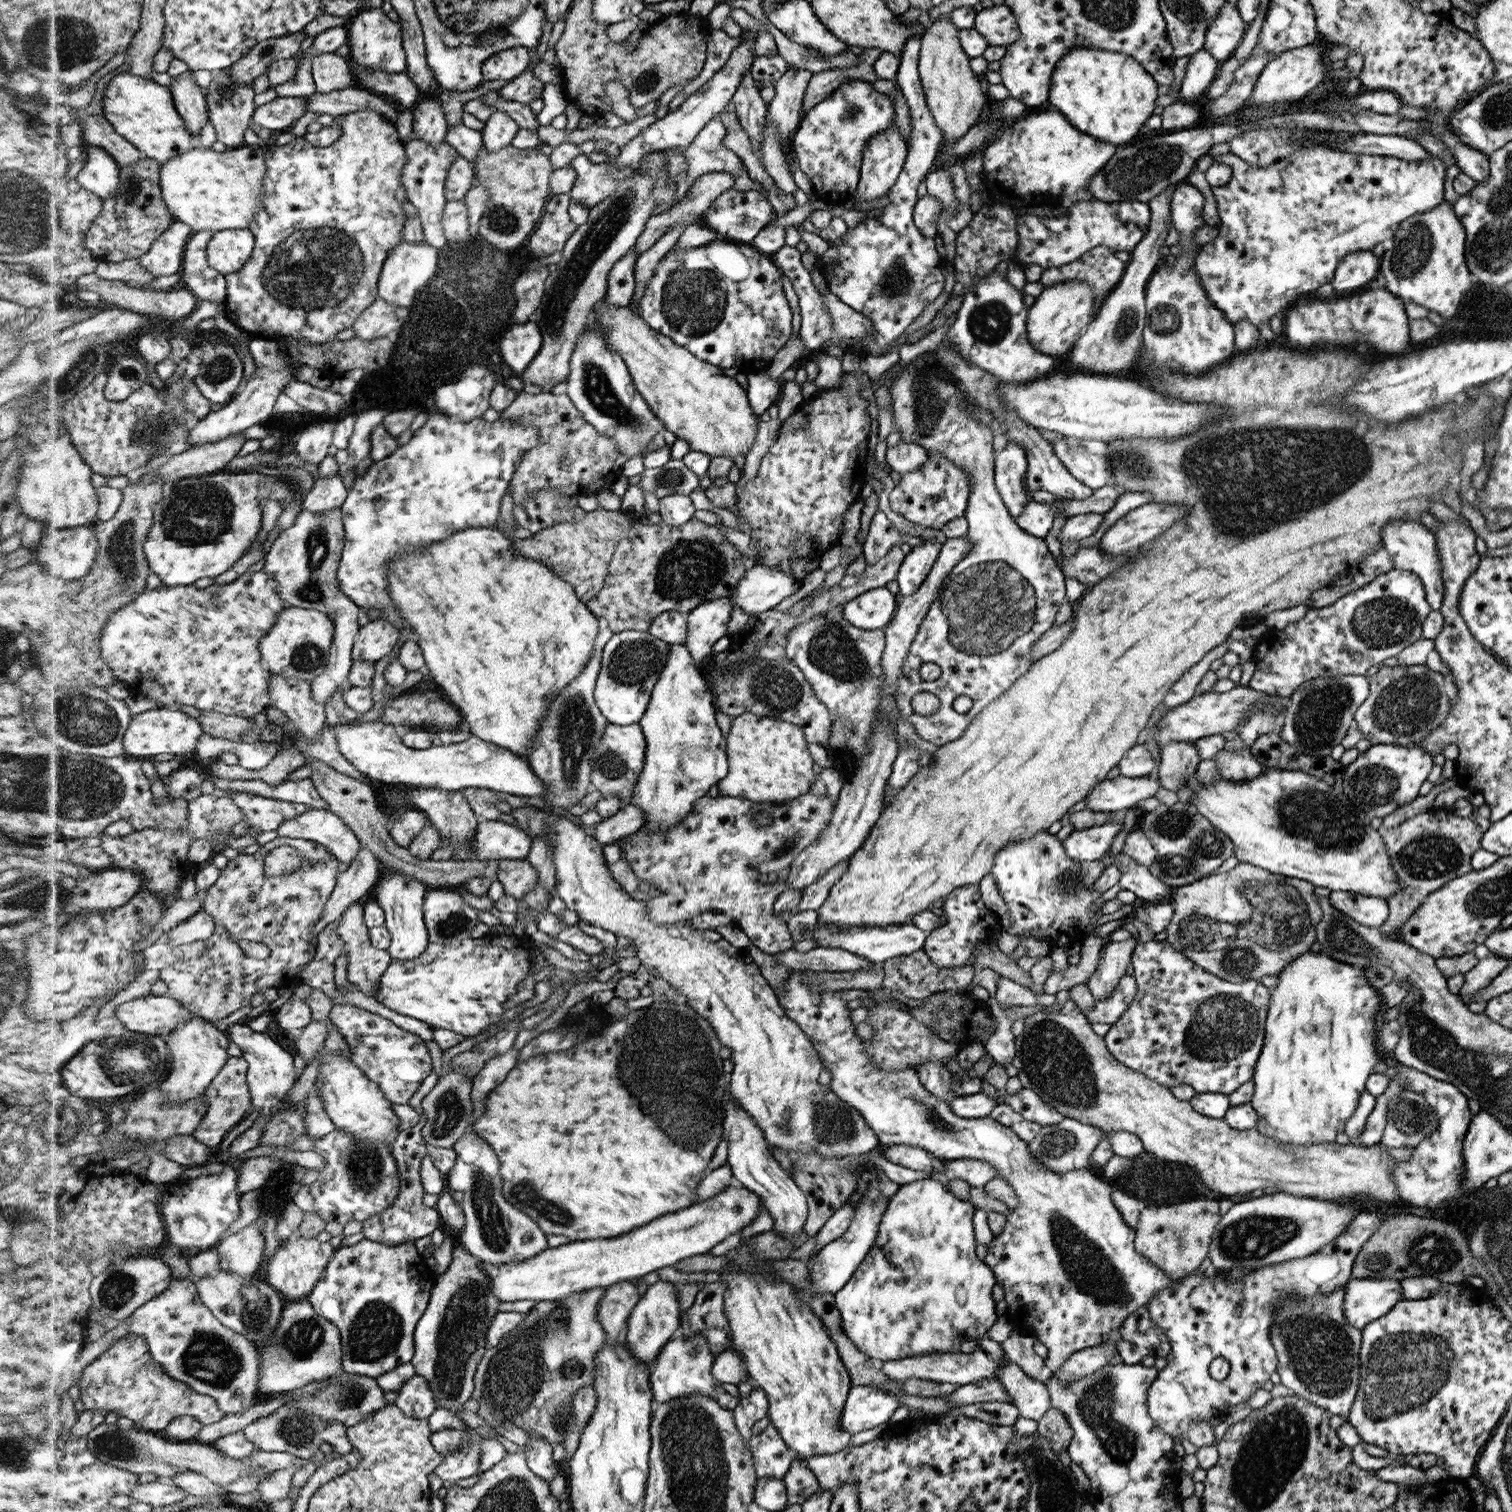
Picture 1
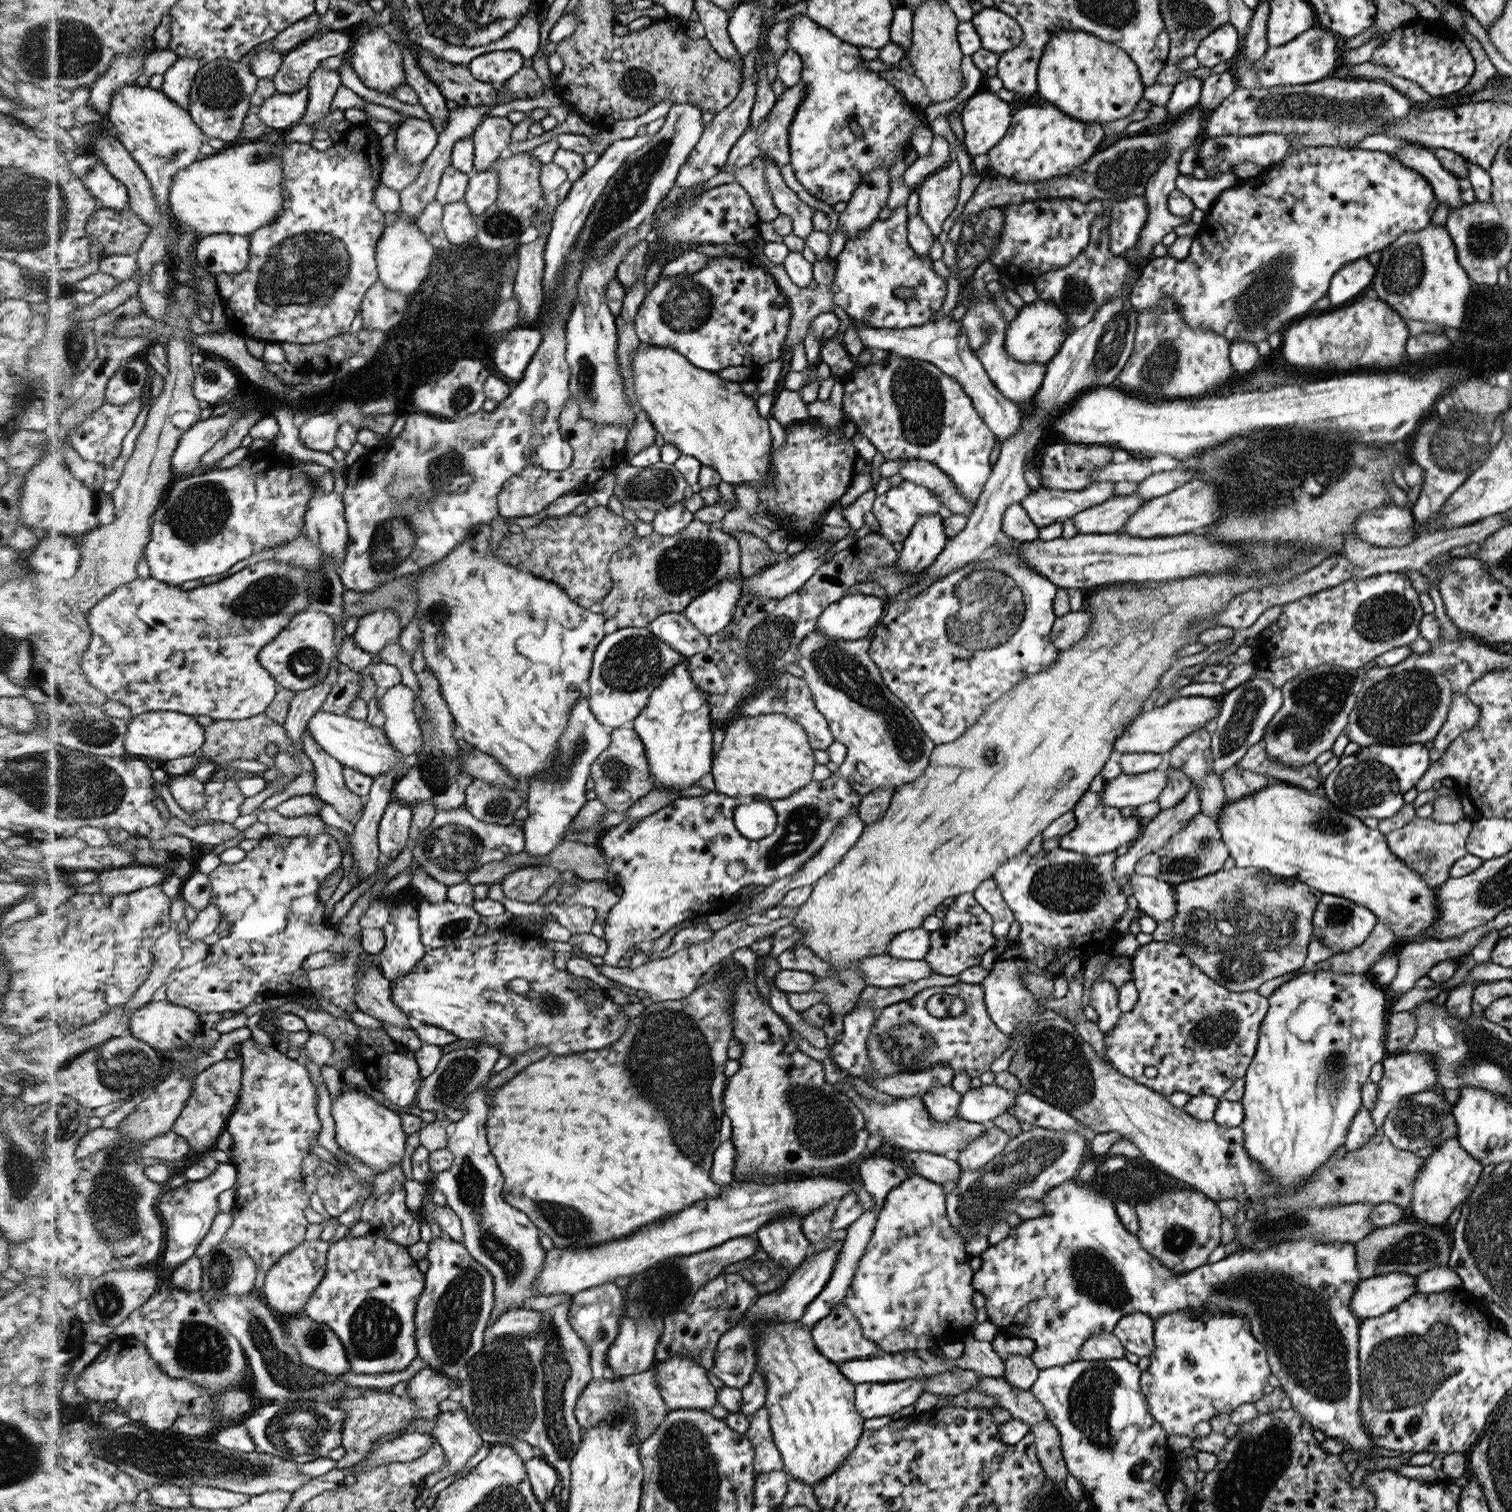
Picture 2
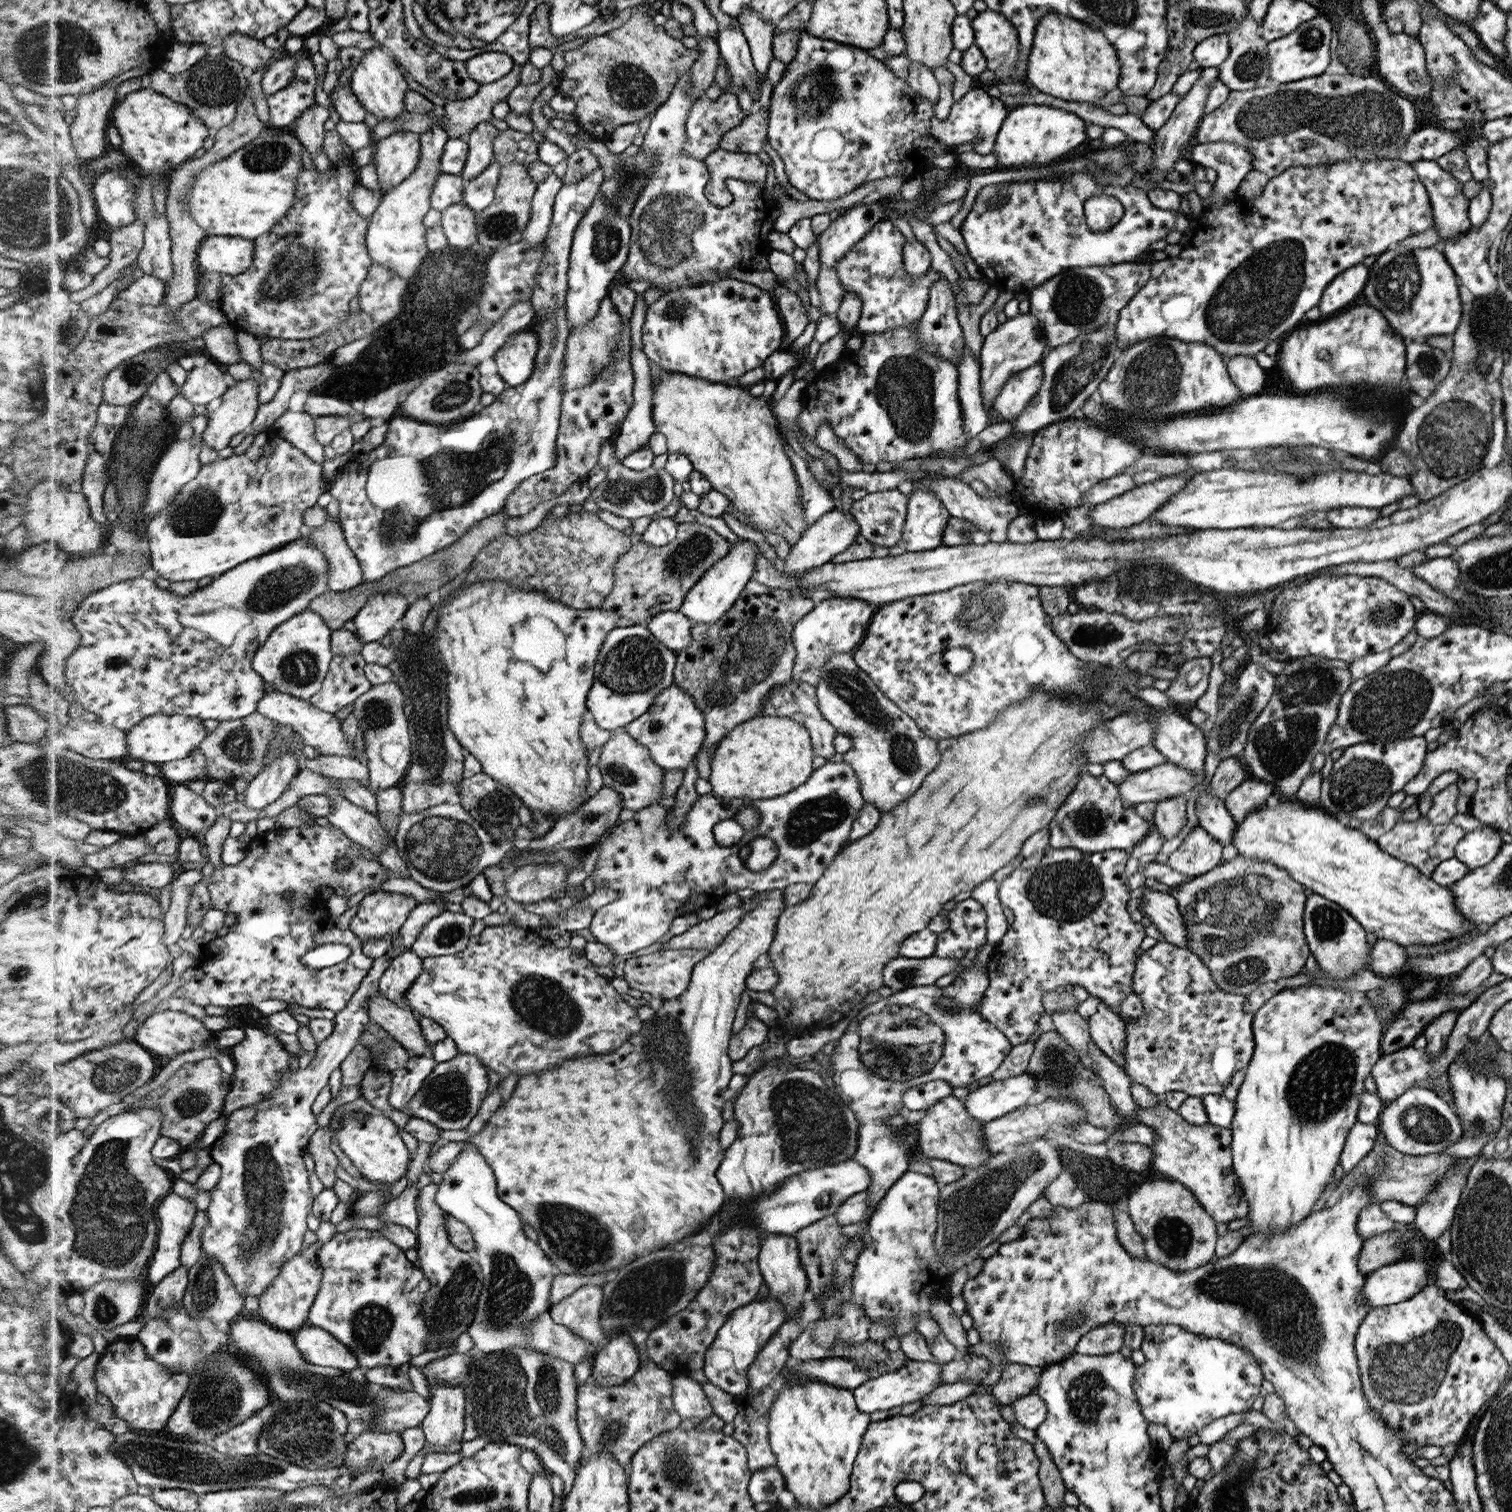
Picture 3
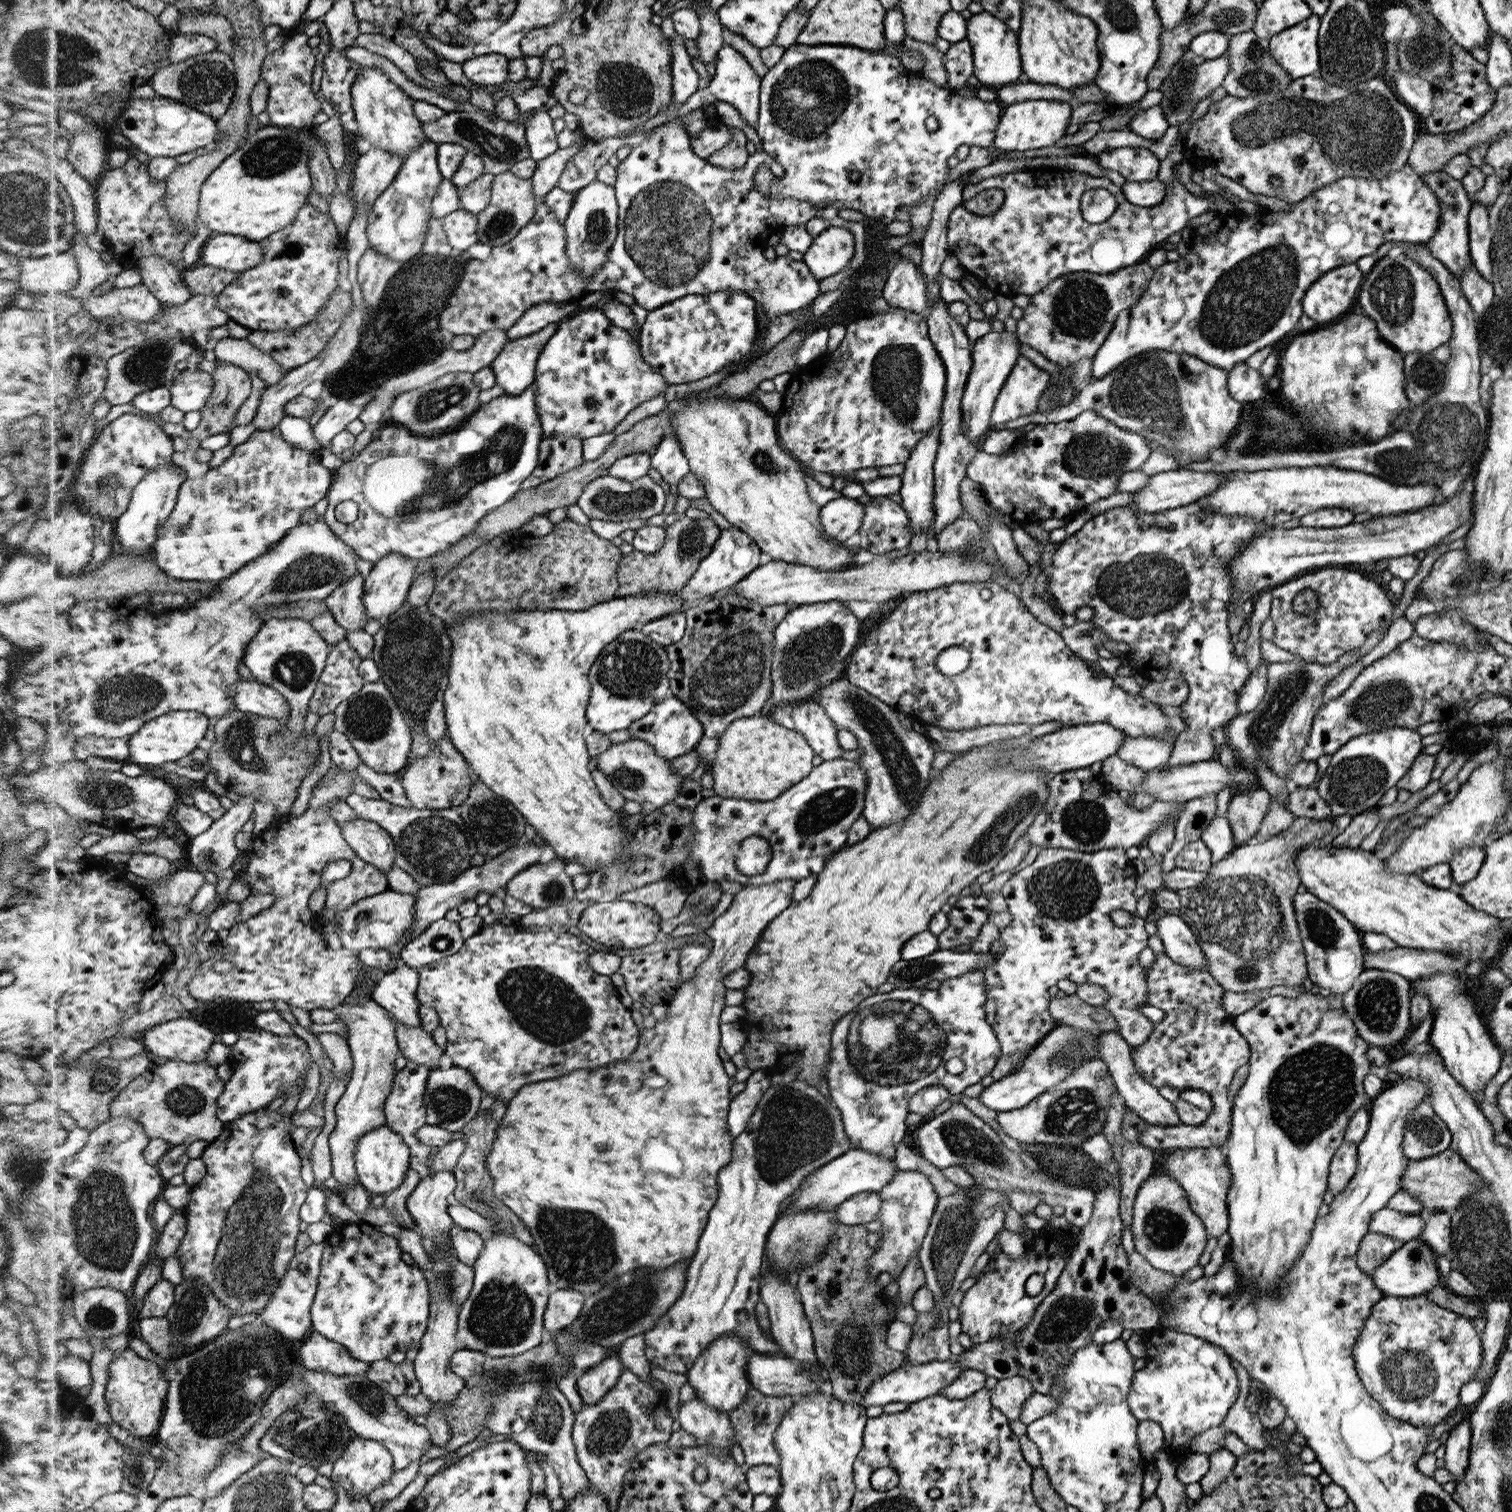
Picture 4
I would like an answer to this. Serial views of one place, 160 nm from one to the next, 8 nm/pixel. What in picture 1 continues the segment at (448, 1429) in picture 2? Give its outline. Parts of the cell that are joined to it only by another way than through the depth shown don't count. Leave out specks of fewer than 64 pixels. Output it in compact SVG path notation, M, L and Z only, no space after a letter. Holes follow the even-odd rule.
M462 1430L466 1437L470 1437L470 1444L462 1446L456 1454L450 1454L435 1469L436 1475L442 1482L456 1484L458 1480L470 1478L479 1474L480 1436L475 1430Z

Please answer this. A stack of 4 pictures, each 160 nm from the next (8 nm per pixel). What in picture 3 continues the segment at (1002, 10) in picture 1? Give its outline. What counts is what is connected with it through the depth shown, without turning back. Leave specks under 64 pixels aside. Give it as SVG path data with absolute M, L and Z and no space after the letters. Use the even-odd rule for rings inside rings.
M987 9L971 20L971 26L974 30L974 45L984 53L986 57L986 68L994 72L995 78L1011 78L1015 68L1017 68L1018 54L1018 32L1015 25L1003 16L1002 13L993 12Z

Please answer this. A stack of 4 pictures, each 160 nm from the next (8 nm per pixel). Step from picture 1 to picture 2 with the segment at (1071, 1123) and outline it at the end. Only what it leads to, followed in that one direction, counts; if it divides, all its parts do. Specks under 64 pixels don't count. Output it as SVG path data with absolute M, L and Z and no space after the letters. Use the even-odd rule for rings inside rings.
M1029 1127L1024 1130L1012 1138L1004 1150L994 1159L989 1160L981 1169L961 1171L956 1188L946 1195L946 1212L951 1225L965 1242L969 1242L974 1234L987 1236L995 1224L1006 1221L1008 1215L1016 1213L1016 1207L1021 1200L1032 1198L1040 1201L1051 1188L1073 1179L1078 1169L1084 1164L1082 1158L1088 1148L1086 1139L1086 1135L1073 1130L1066 1132L1065 1130L1048 1130L1040 1127Z

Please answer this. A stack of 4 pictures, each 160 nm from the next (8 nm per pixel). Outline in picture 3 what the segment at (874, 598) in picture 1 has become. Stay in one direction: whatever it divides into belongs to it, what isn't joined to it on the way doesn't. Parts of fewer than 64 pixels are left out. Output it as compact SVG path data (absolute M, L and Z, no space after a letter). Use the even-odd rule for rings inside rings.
M832 597L816 602L815 607L799 620L791 632L796 649L794 678L800 676L800 670L802 672L810 668L818 670L827 664L833 654L848 652L862 643L872 614L874 610L868 606L868 602L854 598Z

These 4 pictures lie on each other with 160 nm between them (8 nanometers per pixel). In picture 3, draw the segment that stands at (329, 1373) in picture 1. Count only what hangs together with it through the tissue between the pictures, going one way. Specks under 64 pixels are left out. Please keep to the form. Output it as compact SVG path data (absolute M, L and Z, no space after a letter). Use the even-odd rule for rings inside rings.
M308 1325L294 1332L296 1348L311 1365L351 1371L360 1366L350 1349L320 1327Z

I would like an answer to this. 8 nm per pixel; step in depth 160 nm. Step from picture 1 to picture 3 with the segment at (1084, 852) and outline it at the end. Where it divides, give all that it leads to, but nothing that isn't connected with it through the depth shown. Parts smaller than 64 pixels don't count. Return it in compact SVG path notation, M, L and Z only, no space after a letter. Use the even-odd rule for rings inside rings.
M1082 766L1074 790L1056 811L1049 828L1049 847L1052 849L1077 848L1085 853L1125 850L1140 843L1150 830L1148 818L1134 812L1134 806L1124 808L1120 802L1118 785L1104 775L1092 776Z

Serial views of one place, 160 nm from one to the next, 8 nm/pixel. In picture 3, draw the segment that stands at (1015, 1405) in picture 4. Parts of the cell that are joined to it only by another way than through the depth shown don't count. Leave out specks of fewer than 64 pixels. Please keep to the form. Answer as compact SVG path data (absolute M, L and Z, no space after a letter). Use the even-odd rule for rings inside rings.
M1016 1362L1007 1363L998 1382L990 1389L1002 1405L1012 1405L1015 1400L1036 1392L1039 1378L1038 1369Z

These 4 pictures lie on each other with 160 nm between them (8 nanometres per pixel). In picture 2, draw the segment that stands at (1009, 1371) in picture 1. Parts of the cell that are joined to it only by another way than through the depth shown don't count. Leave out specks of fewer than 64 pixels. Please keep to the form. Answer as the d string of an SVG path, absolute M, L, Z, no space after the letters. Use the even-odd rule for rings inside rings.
M968 1335L963 1345L963 1353L953 1364L960 1369L976 1371L984 1377L1003 1378L1006 1372L1004 1361L996 1355L991 1342L977 1341L973 1335Z

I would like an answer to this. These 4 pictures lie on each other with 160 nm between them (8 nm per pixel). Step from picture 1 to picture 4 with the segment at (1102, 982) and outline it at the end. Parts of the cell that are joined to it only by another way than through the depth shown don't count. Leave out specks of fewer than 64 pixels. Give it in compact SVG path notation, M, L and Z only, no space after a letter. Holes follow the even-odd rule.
M1107 1030L1100 1033L1096 1038L1099 1048L1100 1059L1110 1070L1110 1076L1115 1082L1115 1090L1125 1101L1128 1108L1132 1109L1140 1118L1152 1125L1163 1125L1168 1127L1180 1127L1182 1122L1173 1102L1166 1100L1155 1086L1143 1080L1140 1073L1135 1069L1131 1056L1132 1046L1128 1044L1116 1030Z

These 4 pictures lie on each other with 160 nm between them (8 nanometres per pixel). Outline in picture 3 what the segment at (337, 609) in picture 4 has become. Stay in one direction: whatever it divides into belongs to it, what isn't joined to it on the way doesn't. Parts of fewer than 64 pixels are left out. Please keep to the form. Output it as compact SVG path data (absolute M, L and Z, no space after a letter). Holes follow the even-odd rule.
M330 516L322 527L304 527L303 536L316 545L329 562L328 588L330 591L350 591L363 584L362 569L354 552L344 538L340 521L333 522Z

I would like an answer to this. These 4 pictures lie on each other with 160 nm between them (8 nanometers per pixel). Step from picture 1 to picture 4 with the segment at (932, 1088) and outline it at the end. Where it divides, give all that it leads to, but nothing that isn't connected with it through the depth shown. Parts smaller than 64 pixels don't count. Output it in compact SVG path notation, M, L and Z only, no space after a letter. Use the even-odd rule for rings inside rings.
M955 1100L945 1112L933 1118L925 1118L925 1123L917 1133L917 1152L929 1160L936 1168L964 1168L974 1180L988 1190L997 1190L1007 1196L1010 1207L1021 1215L1034 1212L1039 1204L1046 1203L1052 1209L1064 1207L1064 1216L1074 1228L1088 1224L1093 1214L1095 1192L1087 1187L1066 1185L1051 1178L1050 1175L1032 1171L1022 1157L1015 1151L1007 1149L998 1133L974 1115L961 1102Z

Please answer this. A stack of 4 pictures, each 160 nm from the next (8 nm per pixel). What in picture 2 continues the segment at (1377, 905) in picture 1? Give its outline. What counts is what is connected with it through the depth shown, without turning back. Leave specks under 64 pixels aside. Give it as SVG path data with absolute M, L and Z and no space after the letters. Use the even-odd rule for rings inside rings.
M1322 893L1312 917L1312 925L1314 925L1312 939L1328 948L1334 947L1336 953L1350 953L1366 942L1376 924L1377 918L1369 908L1341 896Z

